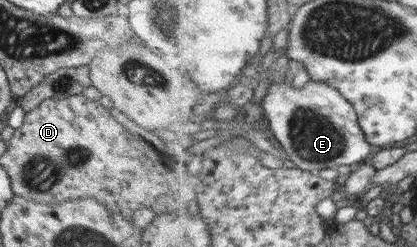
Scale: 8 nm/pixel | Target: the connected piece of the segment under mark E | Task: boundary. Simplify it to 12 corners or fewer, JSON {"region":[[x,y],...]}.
{"region":[[279,80],[262,102],[303,171],[367,162],[372,145],[339,89]]}

